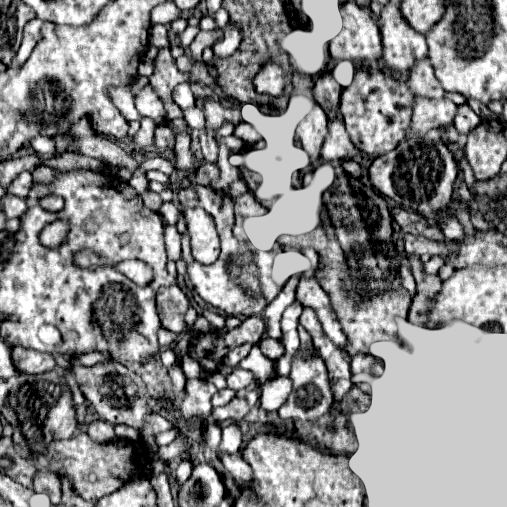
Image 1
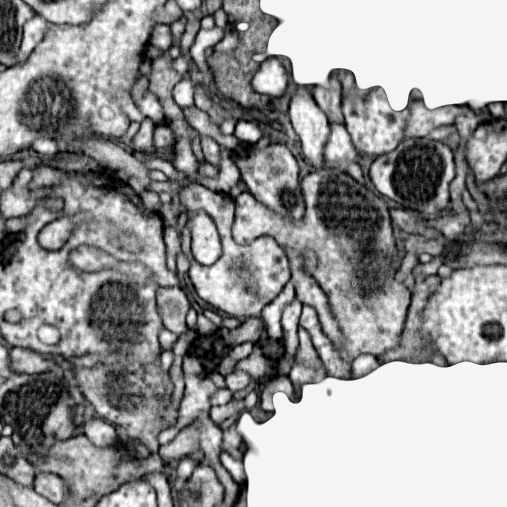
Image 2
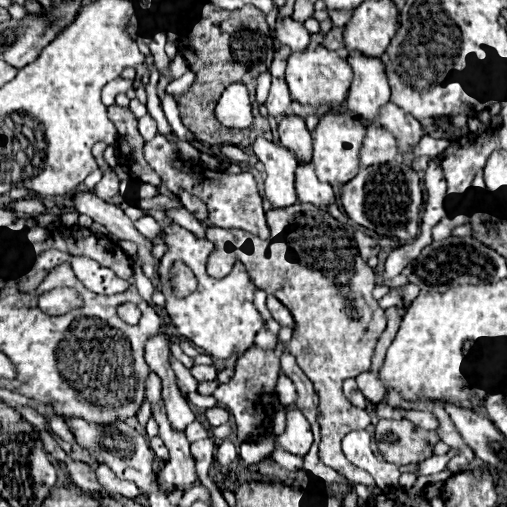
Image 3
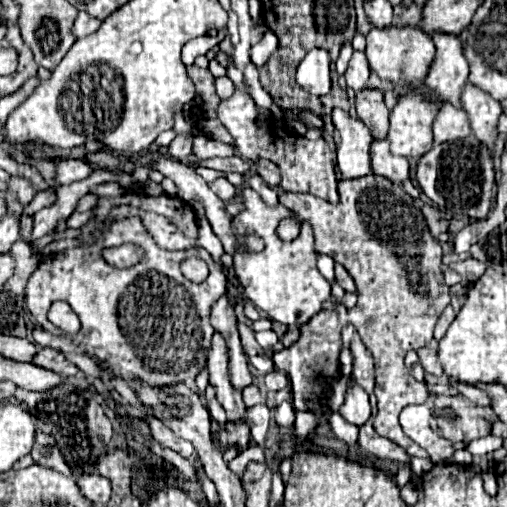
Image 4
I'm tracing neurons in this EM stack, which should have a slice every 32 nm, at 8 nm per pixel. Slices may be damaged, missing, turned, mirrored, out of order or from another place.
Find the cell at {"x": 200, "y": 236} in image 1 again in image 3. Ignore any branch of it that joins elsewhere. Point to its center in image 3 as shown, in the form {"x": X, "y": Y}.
{"x": 183, "y": 282}

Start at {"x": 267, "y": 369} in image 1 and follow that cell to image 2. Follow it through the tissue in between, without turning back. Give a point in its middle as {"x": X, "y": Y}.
{"x": 260, "y": 368}

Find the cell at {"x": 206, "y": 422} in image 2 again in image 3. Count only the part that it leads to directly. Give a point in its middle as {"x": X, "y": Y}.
{"x": 181, "y": 471}

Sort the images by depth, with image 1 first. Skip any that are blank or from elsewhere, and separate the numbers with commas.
1, 2, 3, 4

